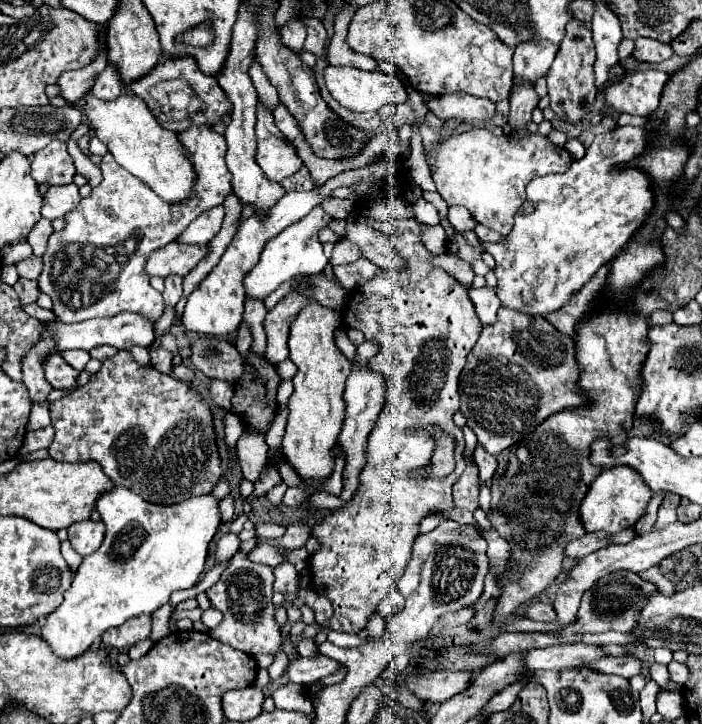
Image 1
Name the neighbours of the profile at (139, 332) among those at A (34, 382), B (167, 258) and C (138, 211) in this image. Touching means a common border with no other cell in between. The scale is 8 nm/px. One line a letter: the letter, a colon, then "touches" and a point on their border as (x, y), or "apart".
A: touches (53, 339)
B: apart
C: touches (107, 317)

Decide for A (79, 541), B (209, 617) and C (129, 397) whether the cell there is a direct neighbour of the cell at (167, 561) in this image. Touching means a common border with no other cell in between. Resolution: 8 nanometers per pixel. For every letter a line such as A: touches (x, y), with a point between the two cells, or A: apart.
A: touches (102, 540)
B: apart
C: touches (157, 503)

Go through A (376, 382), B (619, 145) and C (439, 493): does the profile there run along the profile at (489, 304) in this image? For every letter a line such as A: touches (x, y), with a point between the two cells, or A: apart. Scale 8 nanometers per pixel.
A: apart
B: touches (498, 296)
C: touches (473, 308)

